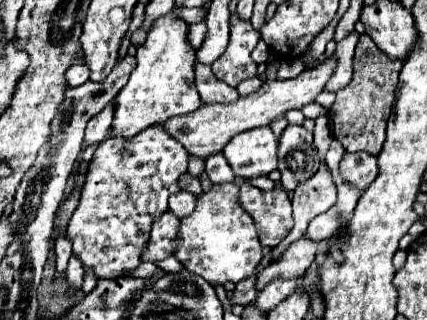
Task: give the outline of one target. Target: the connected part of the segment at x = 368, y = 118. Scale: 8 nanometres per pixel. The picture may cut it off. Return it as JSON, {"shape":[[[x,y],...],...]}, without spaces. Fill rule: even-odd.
{"shape":[[[367,34],[359,36],[359,44],[355,48],[353,58],[353,80],[349,86],[335,94],[335,102],[329,108],[329,116],[333,122],[333,136],[343,144],[347,152],[369,152],[379,154],[385,140],[385,126],[395,102],[397,80],[403,62],[391,60],[385,52],[381,52]]]}

